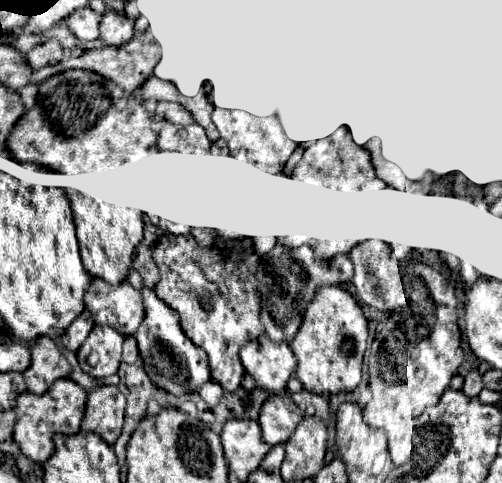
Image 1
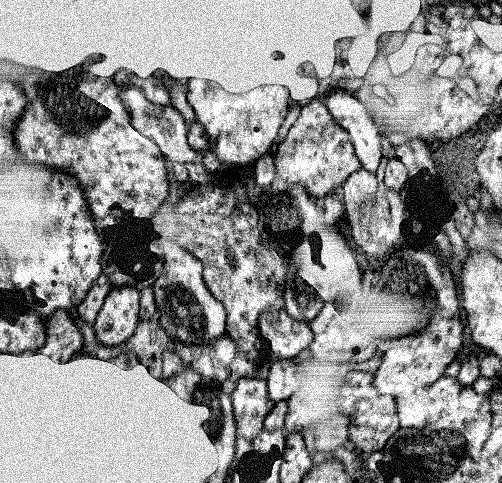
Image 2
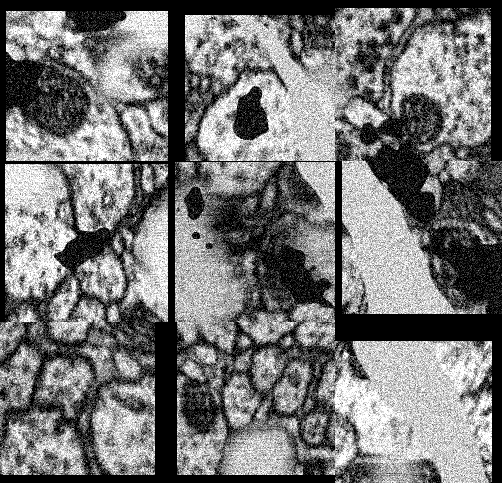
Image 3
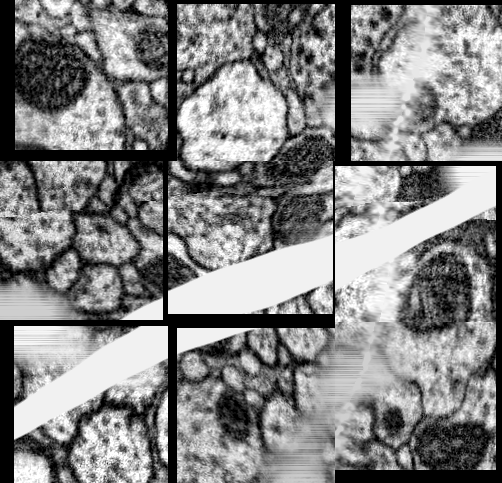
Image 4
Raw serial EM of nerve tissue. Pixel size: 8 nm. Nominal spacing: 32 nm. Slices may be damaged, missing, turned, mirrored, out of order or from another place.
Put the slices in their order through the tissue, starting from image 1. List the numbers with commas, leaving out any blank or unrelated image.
1, 2, 3, 4

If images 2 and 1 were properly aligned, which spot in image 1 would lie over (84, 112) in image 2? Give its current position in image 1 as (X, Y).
(79, 115)

